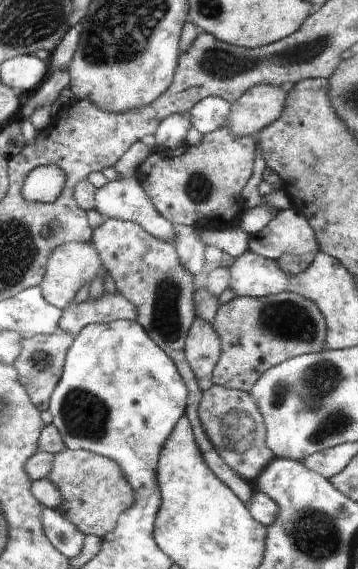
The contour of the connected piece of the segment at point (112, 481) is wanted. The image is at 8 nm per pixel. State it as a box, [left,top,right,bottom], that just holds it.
[47,448,135,537]

